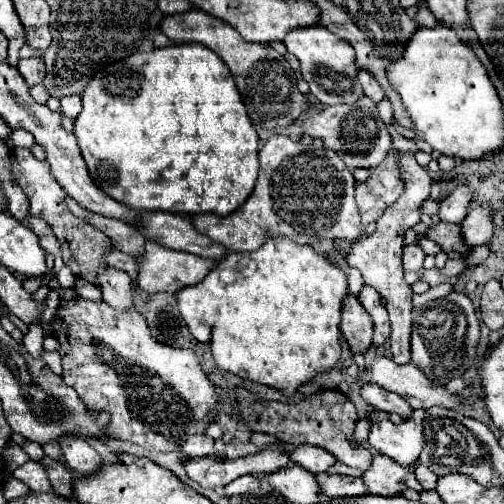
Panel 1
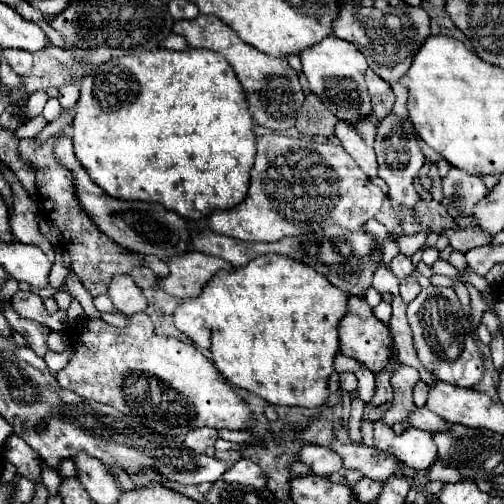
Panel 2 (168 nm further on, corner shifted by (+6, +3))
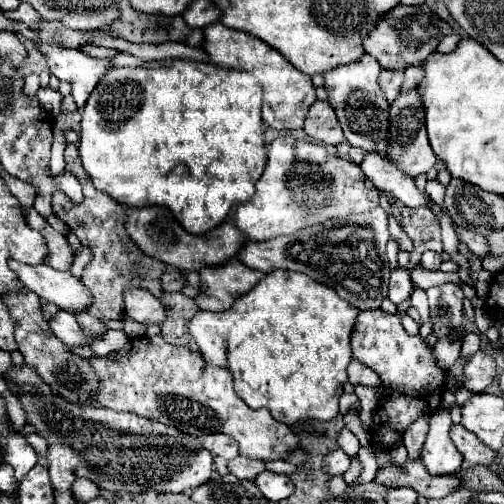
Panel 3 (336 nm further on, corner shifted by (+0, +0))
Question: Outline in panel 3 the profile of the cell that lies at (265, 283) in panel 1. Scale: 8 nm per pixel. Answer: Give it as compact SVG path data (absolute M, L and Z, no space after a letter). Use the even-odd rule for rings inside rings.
M276 269L274 273L266 273L252 291L236 297L230 309L198 311L189 323L189 332L208 363L230 369L234 375L235 391L248 407L266 407L274 419L294 425L304 419L330 421L338 415L338 397L346 381L346 367L352 361L350 333L356 315L358 309L346 305L334 289L310 281L304 273Z

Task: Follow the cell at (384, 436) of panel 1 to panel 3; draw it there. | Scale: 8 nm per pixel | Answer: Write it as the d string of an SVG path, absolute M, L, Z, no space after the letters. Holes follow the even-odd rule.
M448 411L432 415L430 419L430 431L426 435L420 461L434 475L452 475L462 465L462 455L448 437L450 423Z

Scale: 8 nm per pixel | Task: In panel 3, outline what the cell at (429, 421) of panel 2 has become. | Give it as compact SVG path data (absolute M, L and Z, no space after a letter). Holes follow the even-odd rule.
M452 423L450 427L450 439L454 441L454 445L458 447L458 451L464 457L464 467L474 467L474 465L490 465L492 459L496 457L496 453L488 447L484 447L478 437L474 437L474 433L470 433L468 429L464 429L462 425Z

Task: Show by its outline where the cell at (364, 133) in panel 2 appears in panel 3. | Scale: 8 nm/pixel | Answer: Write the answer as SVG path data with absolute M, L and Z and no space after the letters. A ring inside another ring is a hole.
M364 153L360 167L362 167L364 175L370 181L374 181L374 185L380 191L390 191L404 205L408 205L408 207L428 205L428 197L416 189L414 179L410 175L406 175L404 171L396 169L390 161L386 161L386 157L382 157L378 153Z

